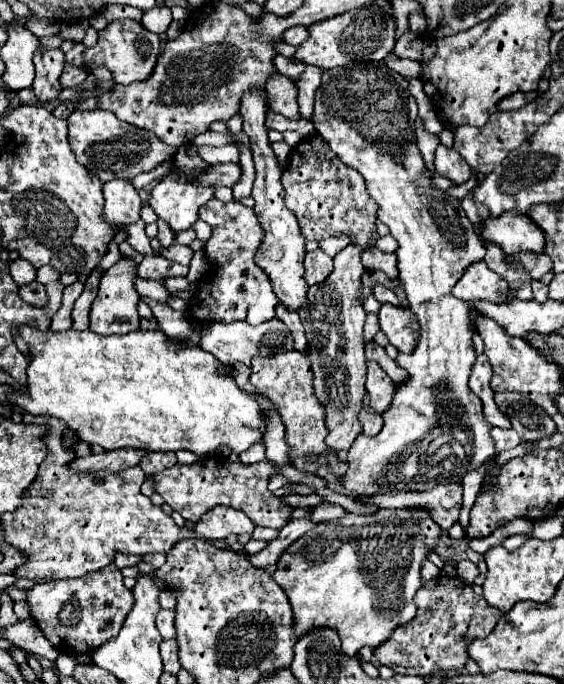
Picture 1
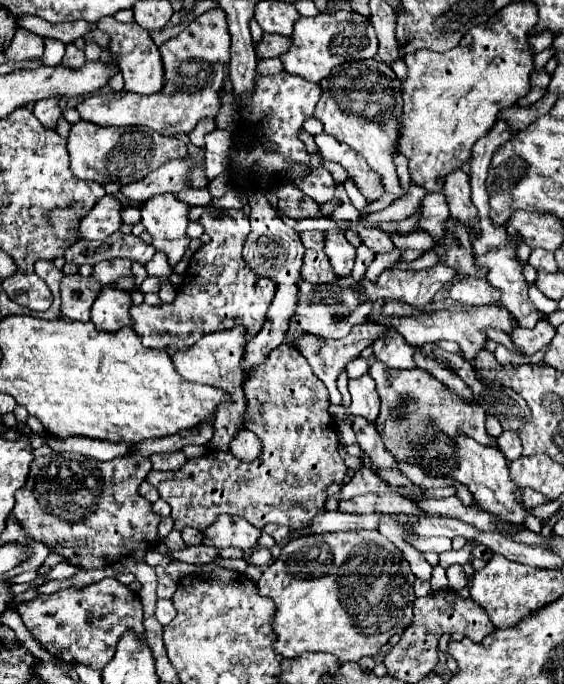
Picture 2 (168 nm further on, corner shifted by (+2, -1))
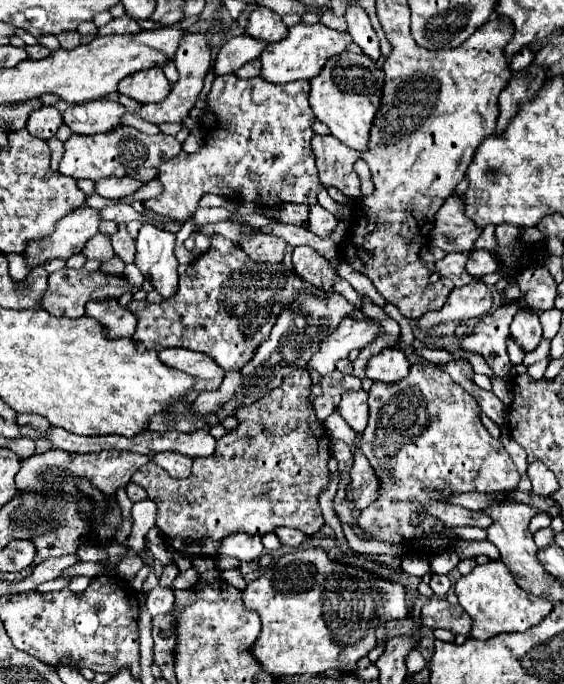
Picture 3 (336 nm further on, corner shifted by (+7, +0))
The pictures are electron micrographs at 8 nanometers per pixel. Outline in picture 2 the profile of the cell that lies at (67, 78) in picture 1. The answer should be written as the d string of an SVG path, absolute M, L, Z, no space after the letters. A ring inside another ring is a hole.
M73 43L65 45L65 57L63 57L63 65L65 67L81 67L85 63L85 53L81 49L77 49Z

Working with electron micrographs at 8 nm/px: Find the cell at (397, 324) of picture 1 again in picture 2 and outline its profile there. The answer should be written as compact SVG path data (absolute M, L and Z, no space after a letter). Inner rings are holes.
M387 331L385 339L377 339L373 343L373 355L377 361L381 361L387 369L413 369L415 359L413 359L415 349L407 345L395 331Z

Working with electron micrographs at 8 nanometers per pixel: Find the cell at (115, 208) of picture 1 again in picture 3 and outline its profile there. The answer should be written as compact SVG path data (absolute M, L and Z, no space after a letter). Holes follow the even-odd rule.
M90 206L74 210L56 224L52 236L38 242L30 242L26 246L24 254L28 256L28 264L40 266L52 258L70 258L72 254L82 252L86 242L100 232L98 226L100 226L100 210Z

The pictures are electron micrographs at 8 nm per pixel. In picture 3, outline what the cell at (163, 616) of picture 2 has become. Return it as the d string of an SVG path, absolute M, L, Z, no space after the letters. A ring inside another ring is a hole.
M156 586L154 590L148 592L148 598L146 598L146 608L150 610L152 616L158 616L158 614L166 614L170 612L174 606L174 594L170 588L160 588Z

